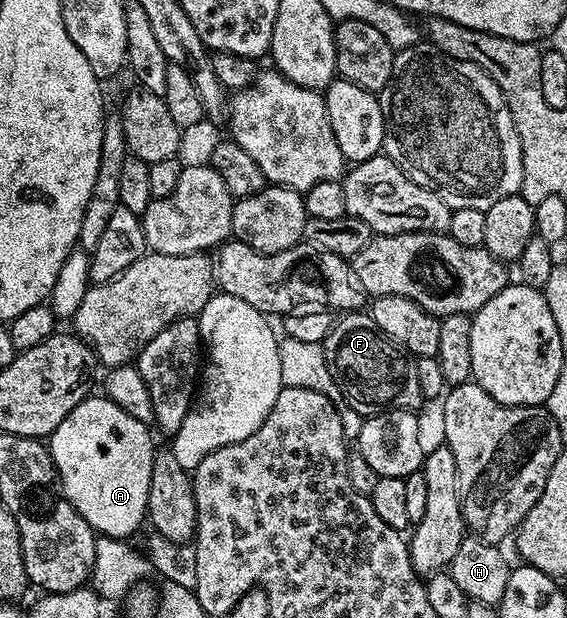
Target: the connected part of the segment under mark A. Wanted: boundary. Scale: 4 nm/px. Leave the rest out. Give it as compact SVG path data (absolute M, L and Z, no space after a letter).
M88 396L87 399L84 400L81 404L77 404L77 408L73 408L73 412L69 412L69 416L65 416L65 420L61 420L61 424L57 424L57 428L49 435L49 449L51 451L51 459L55 461L55 473L57 475L58 485L61 487L61 493L64 498L69 500L69 504L73 504L73 508L77 508L77 512L81 512L81 516L84 520L91 525L96 532L96 535L103 535L105 537L111 538L120 538L120 539L130 539L130 534L134 532L135 529L138 528L139 525L144 525L146 516L147 516L147 501L149 500L149 476L153 472L153 460L155 459L155 451L157 449L156 443L151 443L151 430L145 424L141 424L141 420L133 420L133 416L129 416L129 412L125 412L125 408L117 408L117 404L113 404L113 400L109 400L105 396L98 396L99 398L95 398L96 396Z

